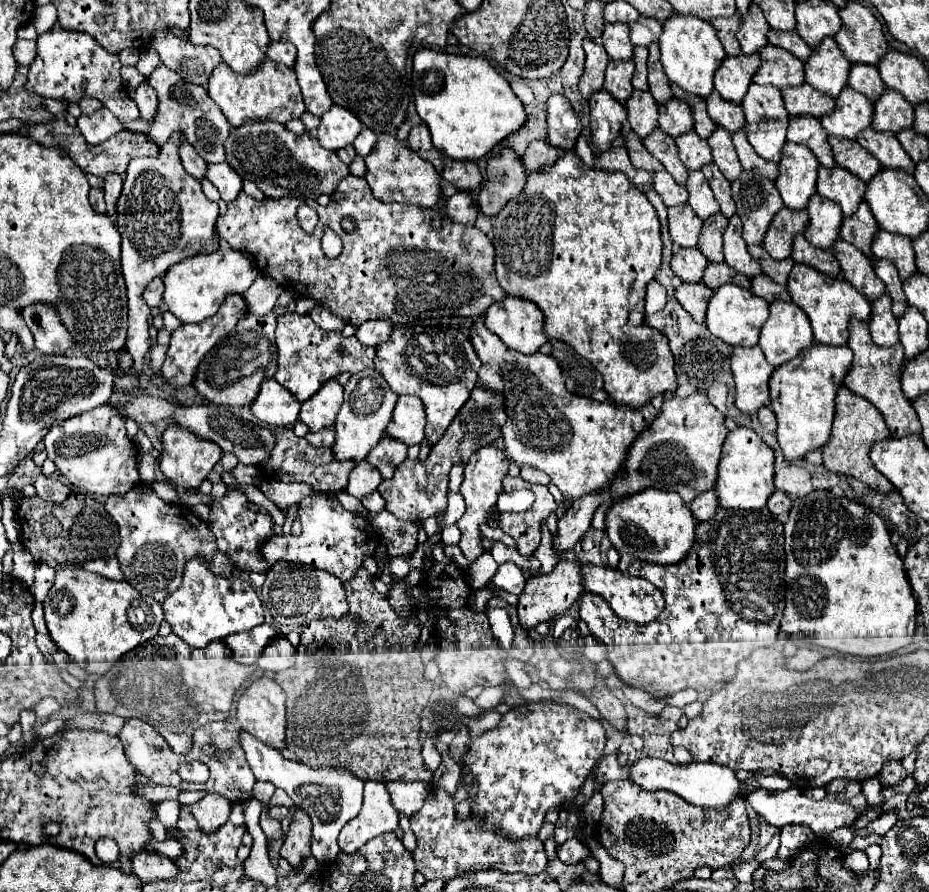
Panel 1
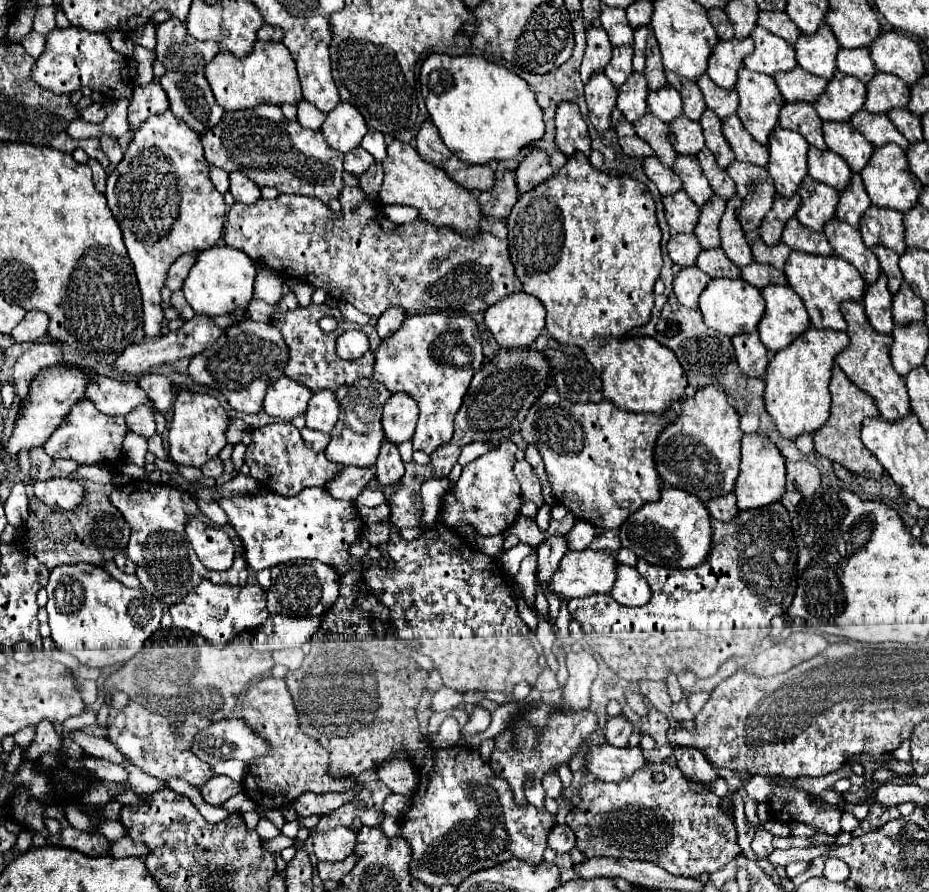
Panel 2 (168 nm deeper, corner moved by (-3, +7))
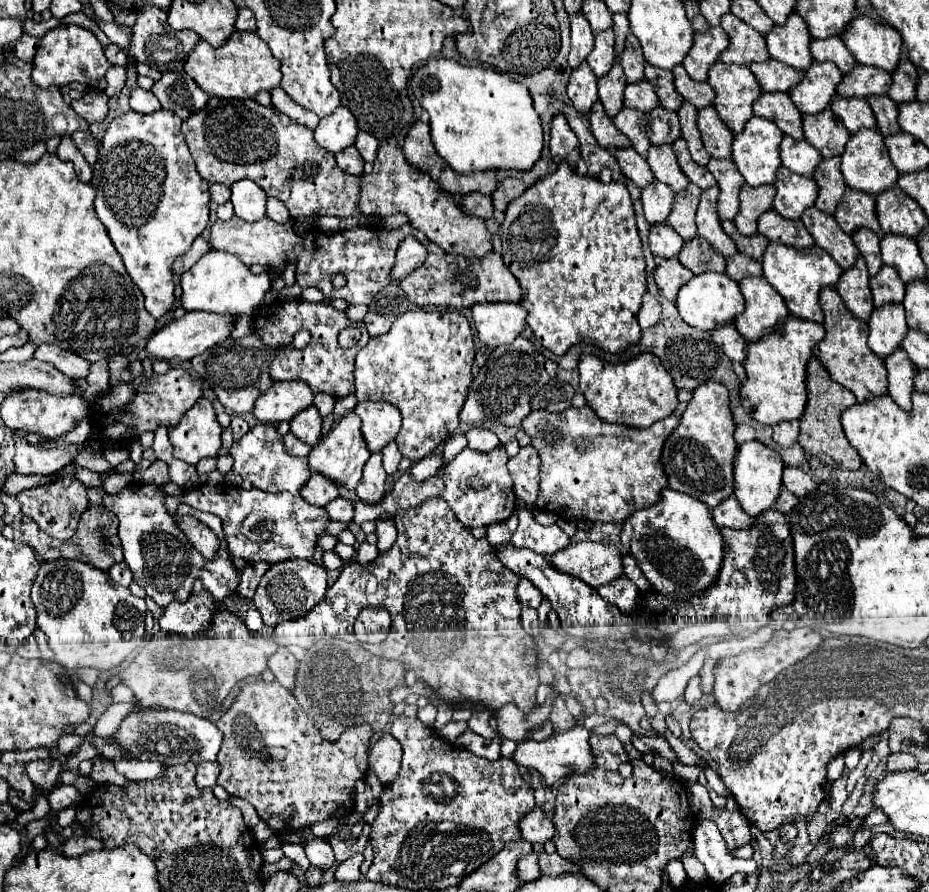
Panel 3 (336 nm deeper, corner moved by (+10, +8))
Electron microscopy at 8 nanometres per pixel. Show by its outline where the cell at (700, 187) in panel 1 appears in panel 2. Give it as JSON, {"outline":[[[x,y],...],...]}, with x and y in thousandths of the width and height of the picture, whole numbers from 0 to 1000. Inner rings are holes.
{"outline":[[[729,173],[724,193],[733,200],[735,213],[748,224],[750,231],[757,231],[757,226],[761,226],[765,222],[767,213],[765,213],[761,200],[757,200],[757,193],[752,191],[752,182],[748,175]]]}

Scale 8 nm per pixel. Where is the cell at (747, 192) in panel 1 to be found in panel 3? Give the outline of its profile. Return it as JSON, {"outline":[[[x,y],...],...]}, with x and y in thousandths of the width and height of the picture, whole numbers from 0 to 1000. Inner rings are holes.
{"outline":[[[764,178],[760,185],[762,192],[771,198],[775,221],[773,221],[773,243],[775,246],[790,246],[797,234],[797,210],[803,205],[801,198],[794,194],[788,178]]]}

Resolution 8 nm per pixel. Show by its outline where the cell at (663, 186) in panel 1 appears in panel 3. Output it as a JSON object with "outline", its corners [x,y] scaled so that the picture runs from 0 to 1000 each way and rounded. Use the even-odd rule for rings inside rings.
{"outline":[[[665,167],[661,174],[663,174],[665,183],[667,183],[670,194],[678,203],[682,203],[689,212],[693,212],[693,210],[698,210],[698,207],[702,207],[706,203],[698,180],[693,176],[689,176],[687,172],[682,172],[682,167],[670,167],[670,169]]]}

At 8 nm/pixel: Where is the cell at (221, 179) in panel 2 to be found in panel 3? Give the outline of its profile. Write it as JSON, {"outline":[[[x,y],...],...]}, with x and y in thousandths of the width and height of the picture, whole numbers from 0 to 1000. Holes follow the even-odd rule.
{"outline":[[[226,205],[226,223],[230,228],[243,228],[248,223],[248,210],[239,207],[239,205]]]}

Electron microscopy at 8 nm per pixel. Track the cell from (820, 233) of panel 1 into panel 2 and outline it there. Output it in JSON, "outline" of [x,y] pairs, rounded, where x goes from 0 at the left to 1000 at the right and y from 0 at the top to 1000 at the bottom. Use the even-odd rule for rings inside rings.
{"outline":[[[867,197],[858,217],[862,220],[862,231],[858,235],[858,247],[871,258],[884,260],[888,249],[899,242],[899,229],[903,226],[903,215],[890,206]]]}

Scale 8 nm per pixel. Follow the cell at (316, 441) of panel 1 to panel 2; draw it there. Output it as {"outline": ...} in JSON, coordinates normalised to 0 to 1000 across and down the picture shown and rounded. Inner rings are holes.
{"outline":[[[326,480],[324,482],[324,491],[326,491],[326,496],[328,496],[328,500],[330,502],[335,502],[335,504],[339,504],[339,507],[348,507],[350,502],[352,502],[352,498],[354,498],[354,487],[346,487],[346,484],[339,484],[339,482],[335,482],[335,480]]]}

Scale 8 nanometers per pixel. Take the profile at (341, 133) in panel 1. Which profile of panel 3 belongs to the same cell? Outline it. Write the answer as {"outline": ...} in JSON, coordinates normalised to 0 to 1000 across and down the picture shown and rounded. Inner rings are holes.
{"outline":[[[364,120],[360,127],[344,133],[338,147],[338,156],[344,165],[353,167],[355,172],[364,172],[381,163],[383,149],[385,140],[381,136],[381,129],[372,120]]]}

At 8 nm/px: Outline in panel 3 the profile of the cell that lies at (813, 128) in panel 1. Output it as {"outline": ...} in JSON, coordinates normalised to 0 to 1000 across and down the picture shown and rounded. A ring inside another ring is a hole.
{"outline":[[[820,104],[812,115],[812,129],[833,136],[844,151],[863,158],[863,127],[857,122],[848,104]]]}

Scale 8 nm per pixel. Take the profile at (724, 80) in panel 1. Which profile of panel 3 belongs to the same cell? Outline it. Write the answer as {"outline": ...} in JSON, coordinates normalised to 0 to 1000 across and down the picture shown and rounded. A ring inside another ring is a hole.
{"outline":[[[764,30],[760,37],[747,39],[747,50],[736,66],[736,75],[747,91],[762,91],[764,75],[773,68],[773,62],[781,57],[786,41],[777,30]]]}

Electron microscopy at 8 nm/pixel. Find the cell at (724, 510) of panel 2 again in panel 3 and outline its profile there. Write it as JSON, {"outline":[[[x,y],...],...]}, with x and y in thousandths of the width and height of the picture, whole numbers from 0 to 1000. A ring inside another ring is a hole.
{"outline":[[[786,555],[766,571],[766,582],[773,591],[786,591],[786,593],[801,593],[803,589],[807,589],[807,577],[803,577],[797,571],[790,555]]]}

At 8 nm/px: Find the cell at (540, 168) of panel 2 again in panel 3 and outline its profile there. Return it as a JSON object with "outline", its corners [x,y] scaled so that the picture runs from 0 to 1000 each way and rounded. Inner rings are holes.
{"outline":[[[545,198],[536,212],[530,216],[530,225],[532,225],[532,234],[543,237],[547,232],[547,228],[555,221],[560,221],[566,214],[566,205],[564,203],[555,203],[553,198]]]}

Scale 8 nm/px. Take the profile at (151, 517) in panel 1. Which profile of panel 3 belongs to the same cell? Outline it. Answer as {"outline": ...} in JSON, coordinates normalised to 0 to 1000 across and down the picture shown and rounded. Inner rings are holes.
{"outline":[[[142,541],[125,555],[116,555],[116,553],[112,555],[112,568],[123,573],[129,582],[127,602],[131,607],[133,629],[138,631],[144,645],[144,651],[157,663],[157,669],[161,669],[172,680],[179,680],[185,674],[200,674],[200,669],[205,669],[209,651],[213,649],[220,654],[222,663],[228,665],[233,674],[243,672],[256,658],[256,640],[250,631],[237,580],[226,575],[215,575],[211,571],[200,568],[198,564],[192,568],[194,577],[209,577],[217,586],[230,586],[233,600],[237,604],[237,615],[230,629],[222,629],[211,615],[207,615],[198,598],[181,577],[177,568],[179,557],[181,555],[170,544],[164,544],[164,541]]]}

